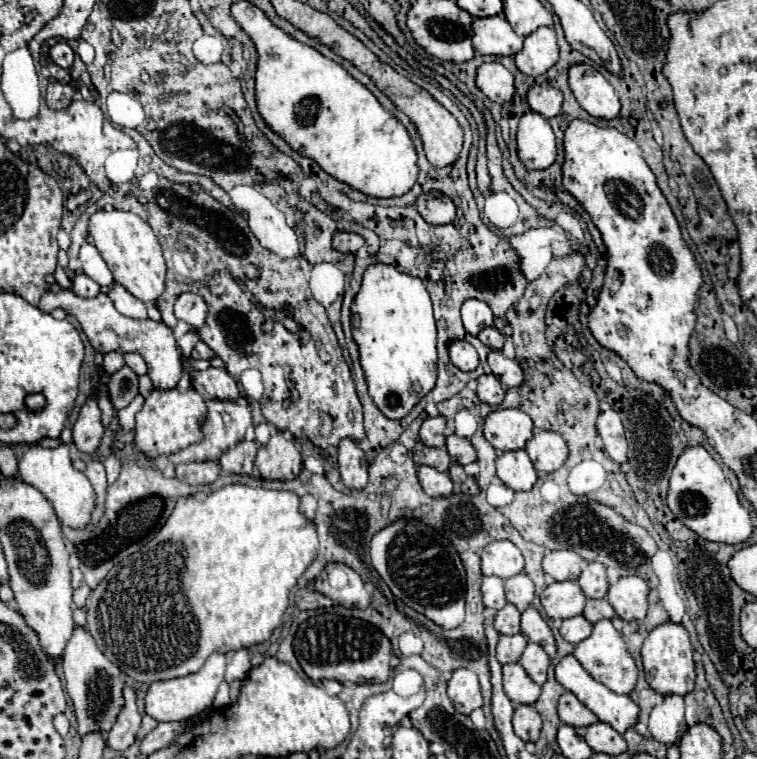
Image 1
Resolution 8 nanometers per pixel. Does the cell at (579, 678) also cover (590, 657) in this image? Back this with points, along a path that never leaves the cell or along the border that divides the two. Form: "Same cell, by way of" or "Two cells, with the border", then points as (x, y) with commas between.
Two cells, with the border (572, 655), (594, 680), (602, 682), (604, 686), (607, 686), (612, 692), (616, 692), (616, 694), (630, 695)

